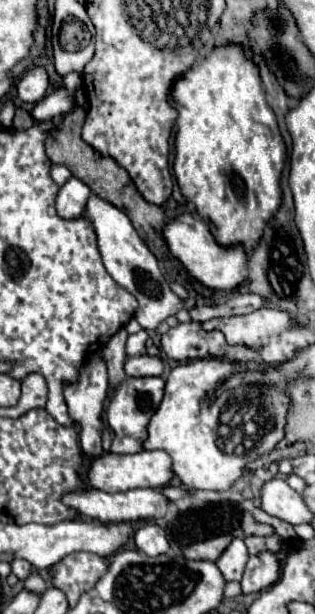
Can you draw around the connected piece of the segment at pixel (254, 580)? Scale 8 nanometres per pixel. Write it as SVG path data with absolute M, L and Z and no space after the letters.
M261 552L255 556L249 556L243 578L241 578L241 590L243 594L261 592L263 588L271 586L279 578L279 560L273 552Z

